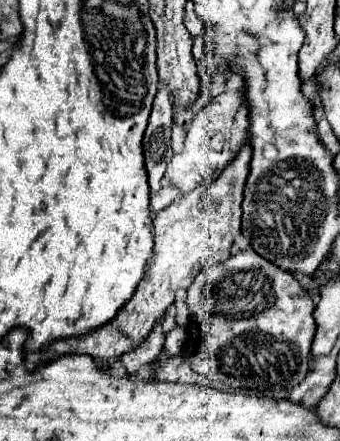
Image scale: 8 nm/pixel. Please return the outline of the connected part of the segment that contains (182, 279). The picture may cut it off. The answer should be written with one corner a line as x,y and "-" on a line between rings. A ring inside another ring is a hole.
248,137
244,139
238,155
226,165
222,175
210,185
198,185
180,197
178,203
168,205
154,217
154,257
146,265
146,275
136,287
132,299
116,313
112,321
106,325
78,337
56,339
48,345
48,349
40,355
38,363
46,363
58,355
66,353
86,353
100,363
108,363
110,357
124,355
140,345
140,341
150,333
154,323
166,313
166,309
174,303
174,293
180,287
190,287
198,277
200,269
226,261
230,257
230,247
240,233
242,221
242,191
246,185
246,177
250,173
252,149

